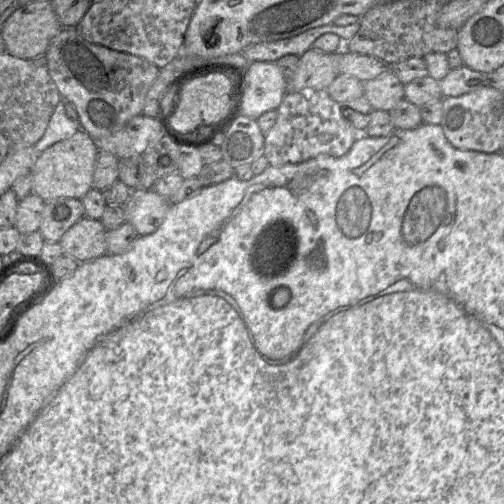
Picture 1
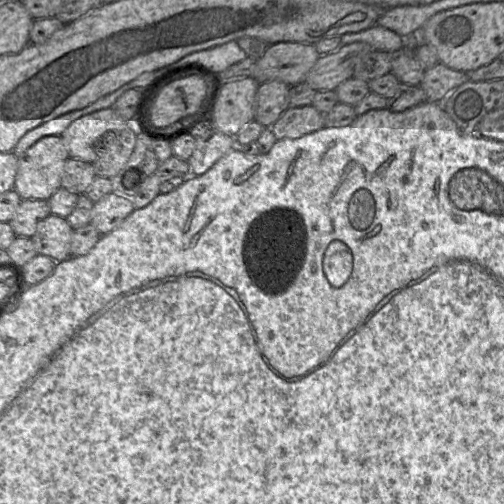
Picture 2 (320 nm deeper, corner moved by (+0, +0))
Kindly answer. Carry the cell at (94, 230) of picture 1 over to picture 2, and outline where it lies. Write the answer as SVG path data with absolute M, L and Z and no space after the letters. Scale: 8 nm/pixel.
M50 214L37 226L31 237L37 254L63 261L70 257L70 242L73 228L66 218Z

